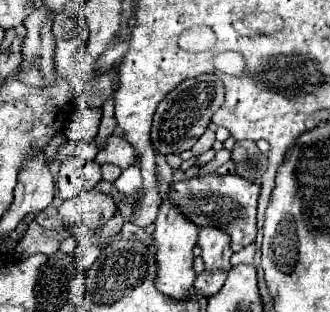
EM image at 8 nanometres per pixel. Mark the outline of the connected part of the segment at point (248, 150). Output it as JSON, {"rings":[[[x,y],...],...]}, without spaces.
{"rings":[[[240,140],[232,148],[232,160],[238,166],[238,174],[250,182],[260,184],[260,176],[266,172],[268,160],[266,154],[262,154],[252,140]]]}

